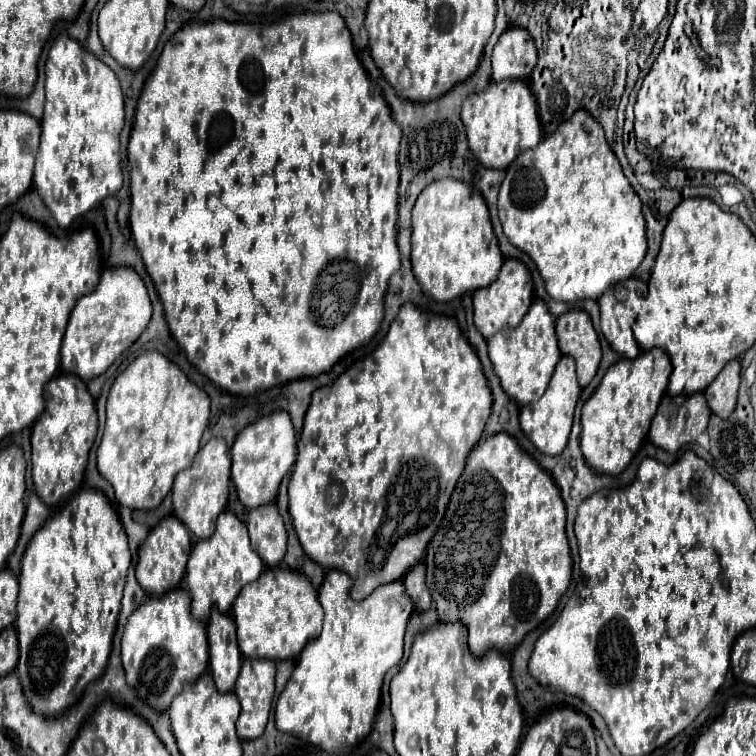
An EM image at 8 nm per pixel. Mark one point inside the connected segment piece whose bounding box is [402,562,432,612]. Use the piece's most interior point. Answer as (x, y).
(413, 581)

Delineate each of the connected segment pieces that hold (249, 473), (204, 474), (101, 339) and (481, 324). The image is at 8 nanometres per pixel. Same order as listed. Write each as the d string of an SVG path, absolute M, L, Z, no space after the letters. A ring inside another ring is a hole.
M280 410L246 426L232 446L232 456L234 456L234 486L238 492L238 500L246 508L256 508L274 502L282 476L292 468L296 460L296 432L292 428L288 412Z
M212 438L206 446L202 446L188 470L182 470L176 476L172 486L172 502L174 514L188 526L194 538L204 540L214 534L216 518L226 508L228 490L230 490L230 452L222 438Z
M106 268L94 292L82 296L70 314L70 322L62 340L62 368L78 374L84 382L104 374L110 364L138 340L152 318L142 278L132 268Z
M508 258L502 264L502 270L498 274L498 278L486 286L484 290L476 290L474 292L474 324L480 330L480 334L484 334L484 338L492 338L496 332L502 332L504 328L516 328L524 314L528 312L530 304L532 304L532 296L534 296L534 284L530 278L530 272L526 270L526 266L516 260L516 258Z

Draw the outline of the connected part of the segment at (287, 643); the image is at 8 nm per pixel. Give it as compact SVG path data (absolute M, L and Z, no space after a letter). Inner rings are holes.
M282 566L264 568L260 578L240 590L234 602L238 644L246 658L296 660L300 650L322 630L324 612L308 578Z

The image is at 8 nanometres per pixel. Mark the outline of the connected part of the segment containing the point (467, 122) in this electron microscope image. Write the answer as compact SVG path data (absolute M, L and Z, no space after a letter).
M516 80L516 82L490 82L490 86L478 94L470 94L464 104L462 104L462 122L466 128L466 138L468 138L468 148L472 150L472 154L486 166L486 168L494 168L494 170L506 170L512 160L518 156L518 152L522 150L522 138L542 138L542 128L540 128L540 120L538 120L538 112L536 112L536 102L534 96L530 92L530 88L526 86L526 82Z

